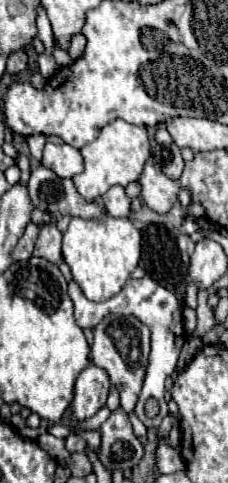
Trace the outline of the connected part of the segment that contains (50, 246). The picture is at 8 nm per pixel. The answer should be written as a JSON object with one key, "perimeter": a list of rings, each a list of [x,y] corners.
{"perimeter":[[[42,225],[40,227],[40,237],[36,241],[36,249],[34,255],[44,257],[52,263],[60,263],[62,261],[62,249],[60,249],[60,241],[62,241],[62,233],[58,231],[56,225]]]}

